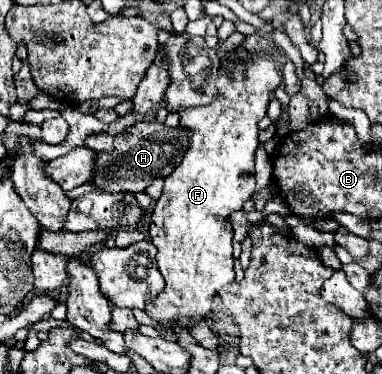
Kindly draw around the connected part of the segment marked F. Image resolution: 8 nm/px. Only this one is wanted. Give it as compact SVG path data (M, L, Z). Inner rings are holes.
M259 29L257 35L247 35L241 43L247 47L247 51L255 53L255 63L251 63L247 69L241 69L239 65L233 65L233 77L225 77L219 73L217 89L219 97L211 105L193 107L187 111L179 111L181 125L193 131L193 137L189 141L189 149L183 155L183 161L179 167L173 169L173 173L165 179L163 193L159 201L153 207L151 213L151 225L149 225L149 237L153 245L157 247L157 267L165 279L165 289L159 295L147 297L147 315L159 323L163 329L163 337L175 339L175 325L181 325L185 331L189 331L189 323L201 323L213 307L213 299L217 291L223 285L229 285L235 279L233 273L233 257L231 257L231 231L225 229L225 219L233 211L241 211L243 203L251 197L255 191L255 149L257 149L257 121L267 115L269 97L279 85L281 77L275 71L275 63L279 61L277 53L263 51L257 45L257 37L271 39L271 35L265 29Z

